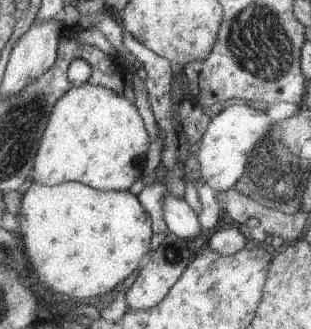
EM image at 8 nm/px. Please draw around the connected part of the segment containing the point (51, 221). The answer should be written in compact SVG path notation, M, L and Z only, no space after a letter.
M30 181L20 191L20 197L21 206L19 206L19 214L16 215L16 220L18 221L18 230L16 232L22 239L24 252L32 271L32 277L34 277L34 283L42 284L43 287L46 287L49 291L51 290L55 295L66 296L66 298L73 300L88 300L89 298L109 293L115 288L120 289L124 285L124 281L141 268L142 262L145 261L145 256L149 254L150 239L152 238L151 222L139 200L129 191L99 191L72 181L60 183L53 187L39 185Z

